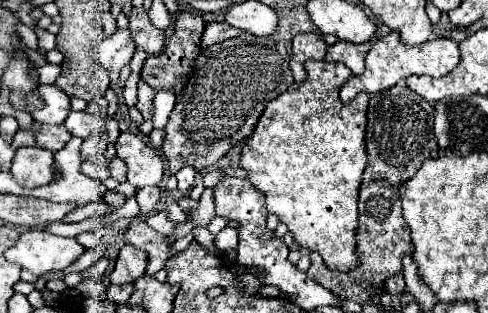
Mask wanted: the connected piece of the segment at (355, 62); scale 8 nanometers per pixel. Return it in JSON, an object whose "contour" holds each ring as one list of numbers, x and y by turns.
{"contour":[[375,38,365,42,365,44,349,44,339,40,337,44,329,46,329,52,325,56,327,62,341,62,345,64,353,74,363,72,363,64,365,64,365,56,369,52,369,48,375,44]]}

